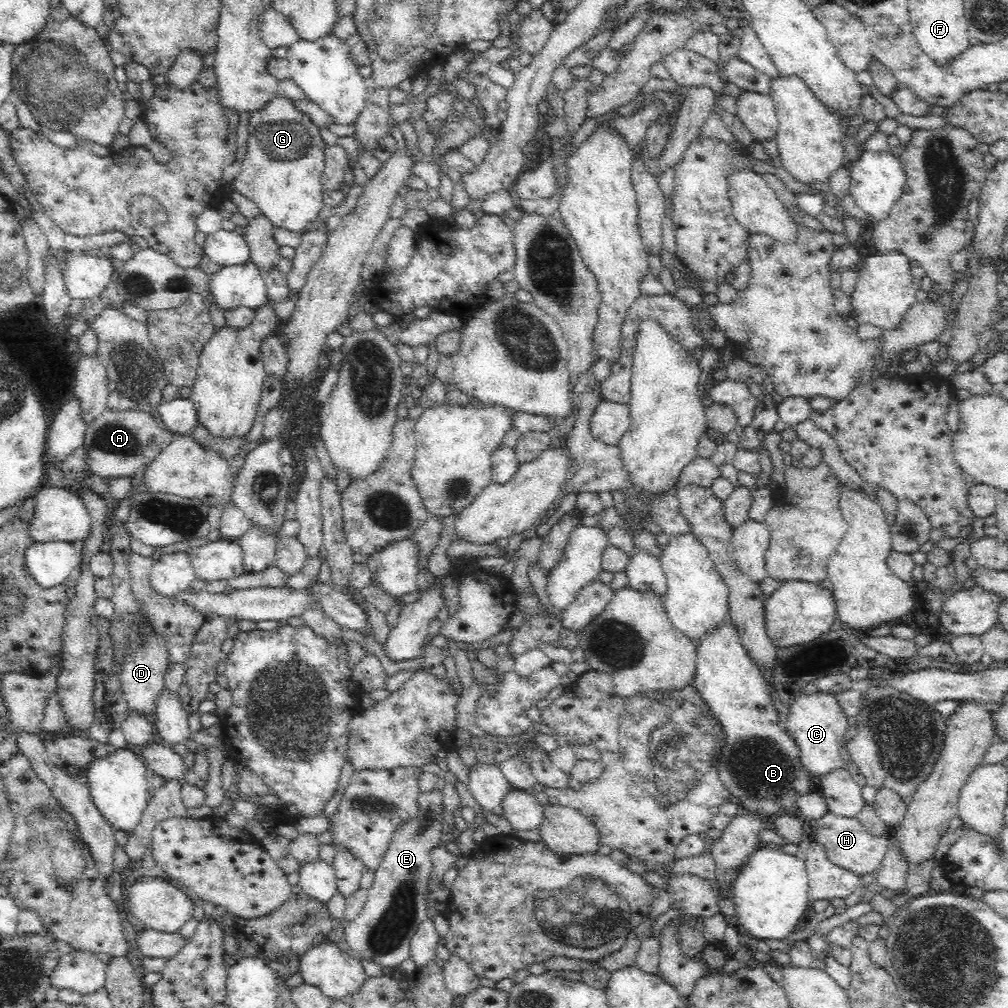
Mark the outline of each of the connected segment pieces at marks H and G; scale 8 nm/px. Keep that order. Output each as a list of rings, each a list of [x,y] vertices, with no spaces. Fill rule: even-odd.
[[[826,812],[820,819],[820,826],[816,832],[813,832],[810,839],[826,845],[826,854],[833,864],[856,874],[858,877],[876,873],[881,868],[889,844],[892,842],[890,835],[874,836],[869,833],[856,817],[842,818],[830,812]]]
[[[278,93],[262,108],[251,112],[250,120],[246,125],[249,132],[247,152],[241,162],[240,174],[232,180],[231,189],[254,201],[260,212],[264,213],[276,228],[304,233],[306,228],[312,227],[318,212],[324,207],[321,176],[324,172],[324,152],[327,144],[324,143],[320,135],[320,127],[314,123],[312,117],[296,111],[294,100]]]

